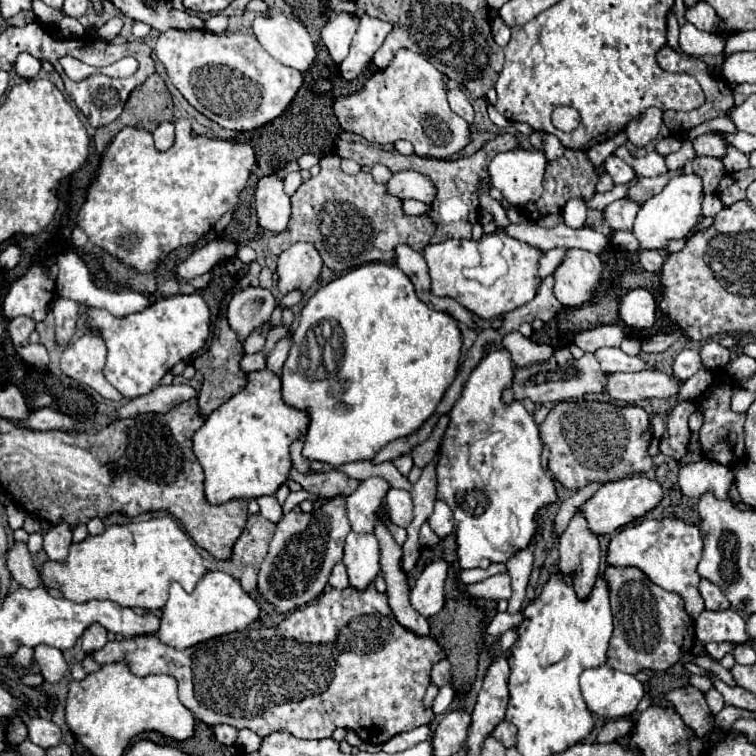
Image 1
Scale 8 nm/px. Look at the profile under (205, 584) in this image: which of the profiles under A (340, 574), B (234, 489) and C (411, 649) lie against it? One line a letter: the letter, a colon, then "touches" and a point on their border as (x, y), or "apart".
A: apart
B: apart
C: touches (199, 642)

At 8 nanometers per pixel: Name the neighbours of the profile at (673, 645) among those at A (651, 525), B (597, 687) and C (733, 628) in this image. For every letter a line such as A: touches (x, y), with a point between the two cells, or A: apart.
A: touches (656, 584)
B: touches (619, 670)
C: touches (694, 629)

